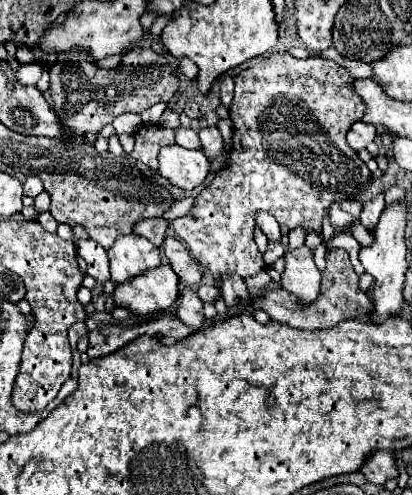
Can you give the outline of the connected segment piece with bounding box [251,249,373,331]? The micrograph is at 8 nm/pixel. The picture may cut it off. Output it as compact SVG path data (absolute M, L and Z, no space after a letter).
M333 249L333 251L327 251L325 261L327 261L327 267L321 271L321 277L323 277L321 291L315 303L301 305L297 299L293 299L293 295L289 295L289 291L285 291L279 285L273 285L271 289L267 287L263 295L251 295L251 305L255 309L263 309L265 313L271 315L271 319L283 325L289 325L295 329L309 329L309 331L331 329L343 319L363 319L365 315L369 315L369 311L373 311L373 299L371 295L359 289L359 275L351 267L349 253L345 249Z

